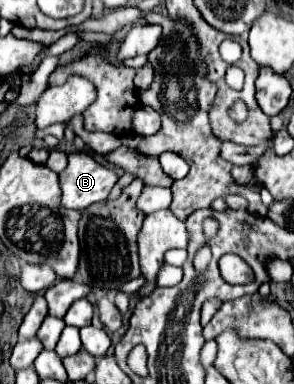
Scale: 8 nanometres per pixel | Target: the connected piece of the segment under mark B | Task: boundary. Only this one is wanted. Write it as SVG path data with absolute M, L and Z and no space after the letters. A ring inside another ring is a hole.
M80 151L68 155L68 167L60 173L62 205L66 209L86 209L108 197L118 183L118 175L94 161L92 155Z

